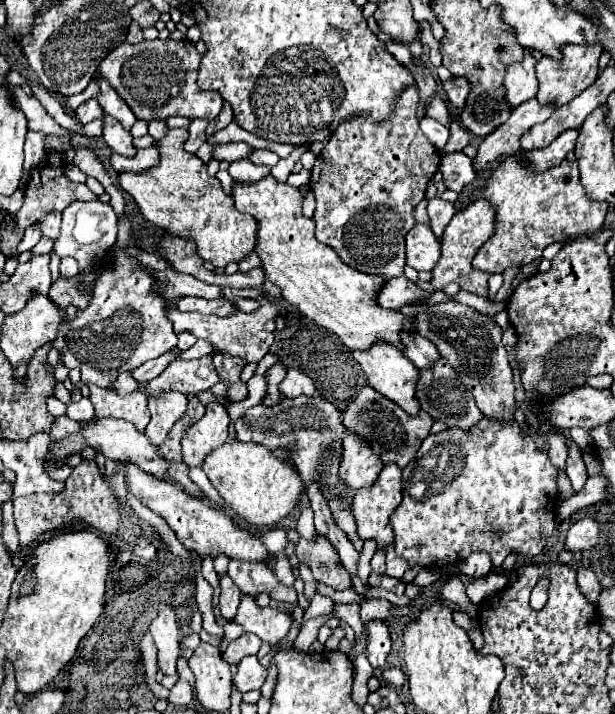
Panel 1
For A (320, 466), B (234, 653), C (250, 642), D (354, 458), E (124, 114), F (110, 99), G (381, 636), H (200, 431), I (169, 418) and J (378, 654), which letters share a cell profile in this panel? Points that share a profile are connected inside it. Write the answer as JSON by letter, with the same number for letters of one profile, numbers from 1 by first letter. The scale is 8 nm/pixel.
{"A":1,"B":2,"C":2,"D":3,"E":4,"F":4,"G":5,"H":6,"I":7,"J":5}

